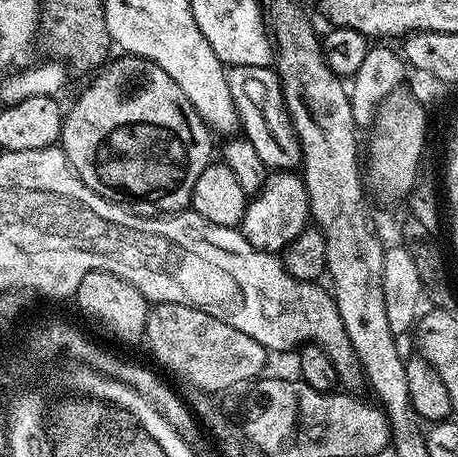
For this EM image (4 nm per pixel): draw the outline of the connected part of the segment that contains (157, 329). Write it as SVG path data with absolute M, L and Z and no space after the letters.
M187 304L150 305L143 338L149 341L152 361L162 371L178 374L198 391L229 390L240 382L260 379L266 373L265 361L271 358L270 351L259 340L251 340L247 332L239 332L239 328L231 328L231 324L223 324L223 320L215 320L215 316Z

